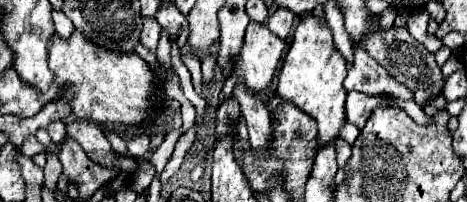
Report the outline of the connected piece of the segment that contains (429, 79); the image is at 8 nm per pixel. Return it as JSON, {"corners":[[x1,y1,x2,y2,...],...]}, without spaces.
{"corners":[[390,28,386,32,372,32,364,38,364,48,368,54,382,64,396,82,408,86,414,94,414,102,420,108,426,108,432,104,432,94,440,94,444,88,444,76,440,66,434,60,434,54,430,54,420,42,416,42,406,28]]}

